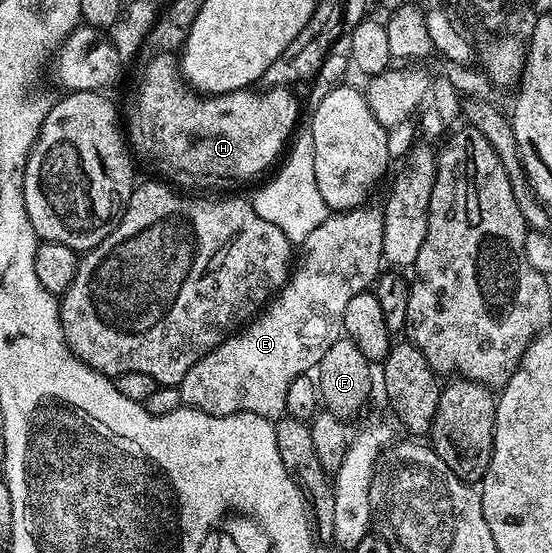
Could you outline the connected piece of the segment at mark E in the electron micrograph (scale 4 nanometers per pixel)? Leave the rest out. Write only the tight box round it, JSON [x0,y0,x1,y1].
[178,203,384,419]

